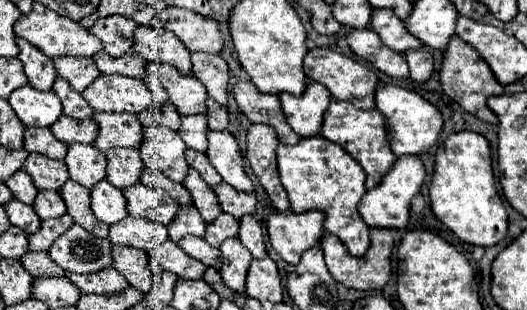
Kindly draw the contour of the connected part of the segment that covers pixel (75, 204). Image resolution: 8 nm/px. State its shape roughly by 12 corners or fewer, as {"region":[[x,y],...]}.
{"region":[[68,180],[60,188],[66,212],[98,238],[108,226],[90,210],[90,190]]}

